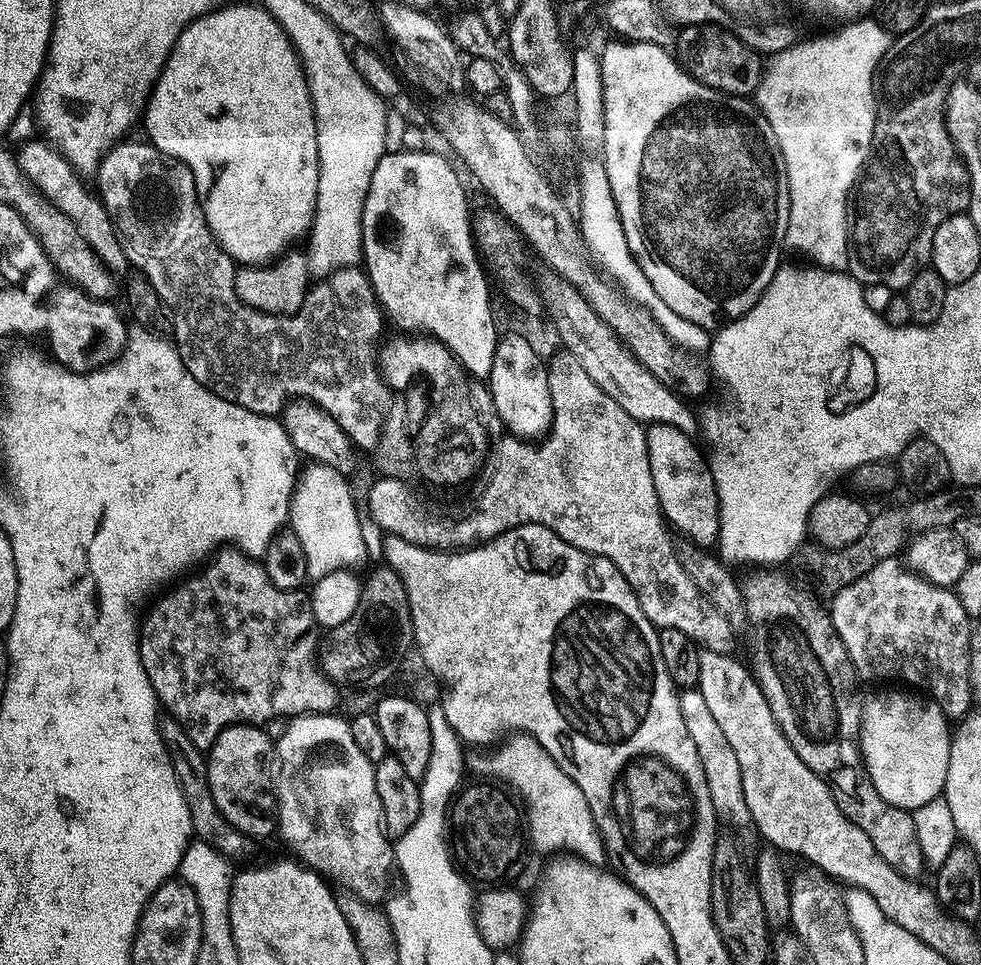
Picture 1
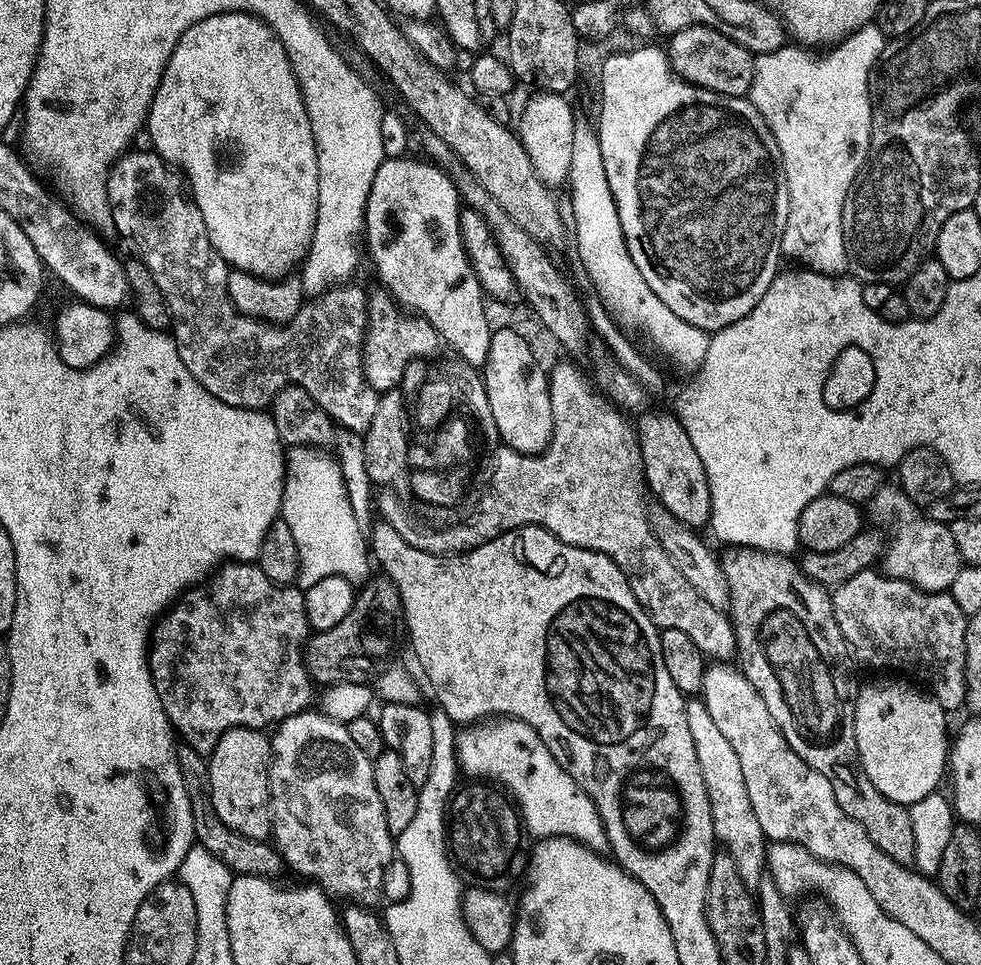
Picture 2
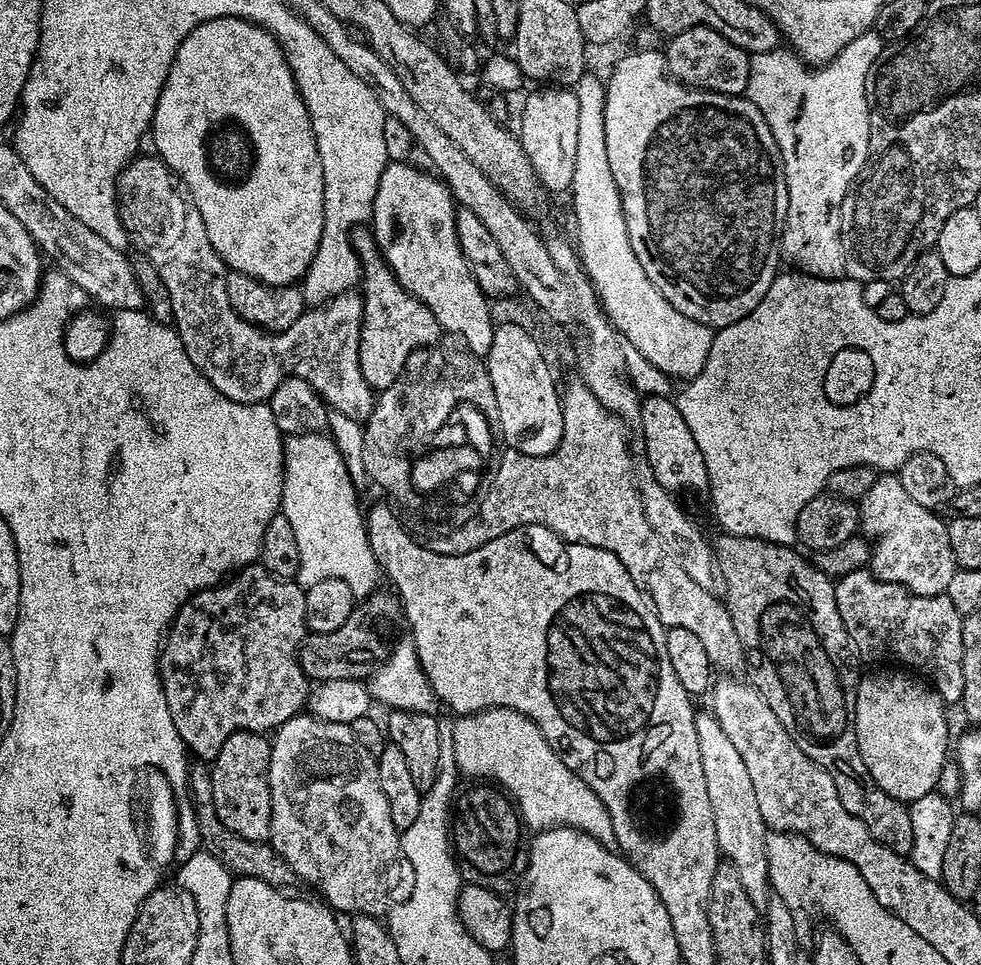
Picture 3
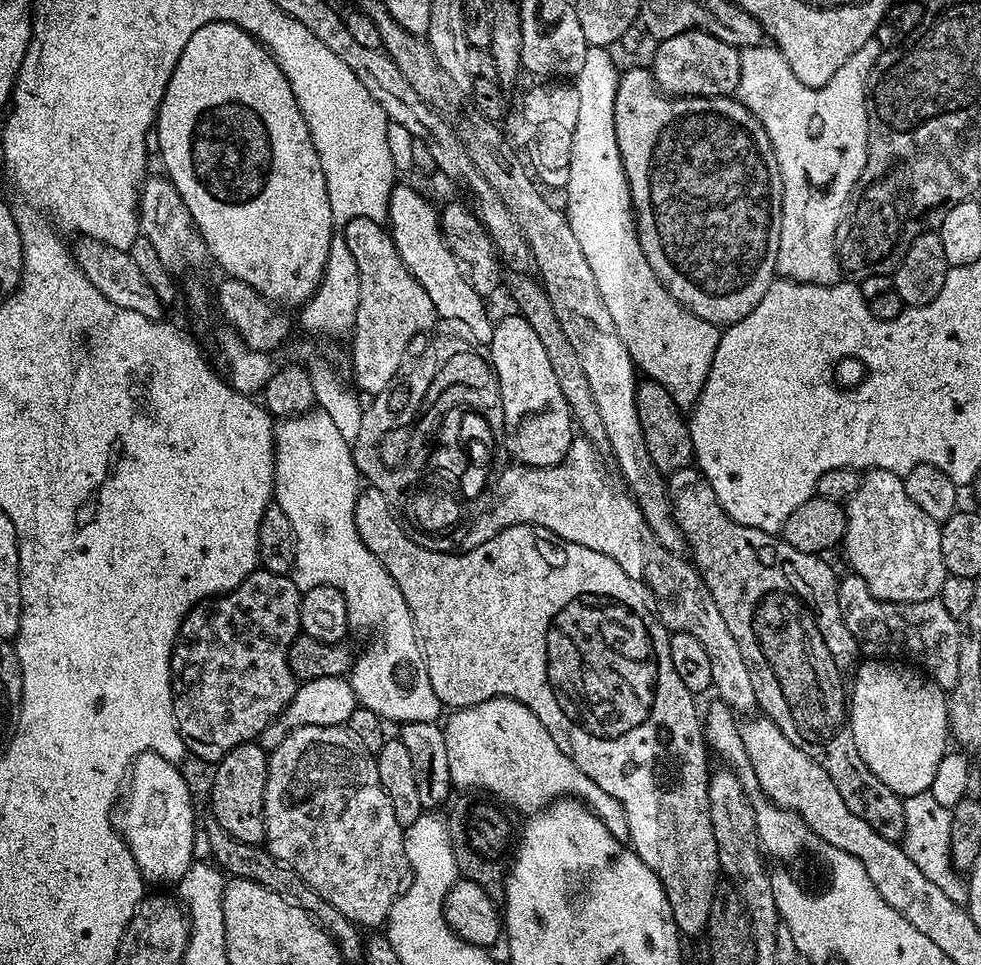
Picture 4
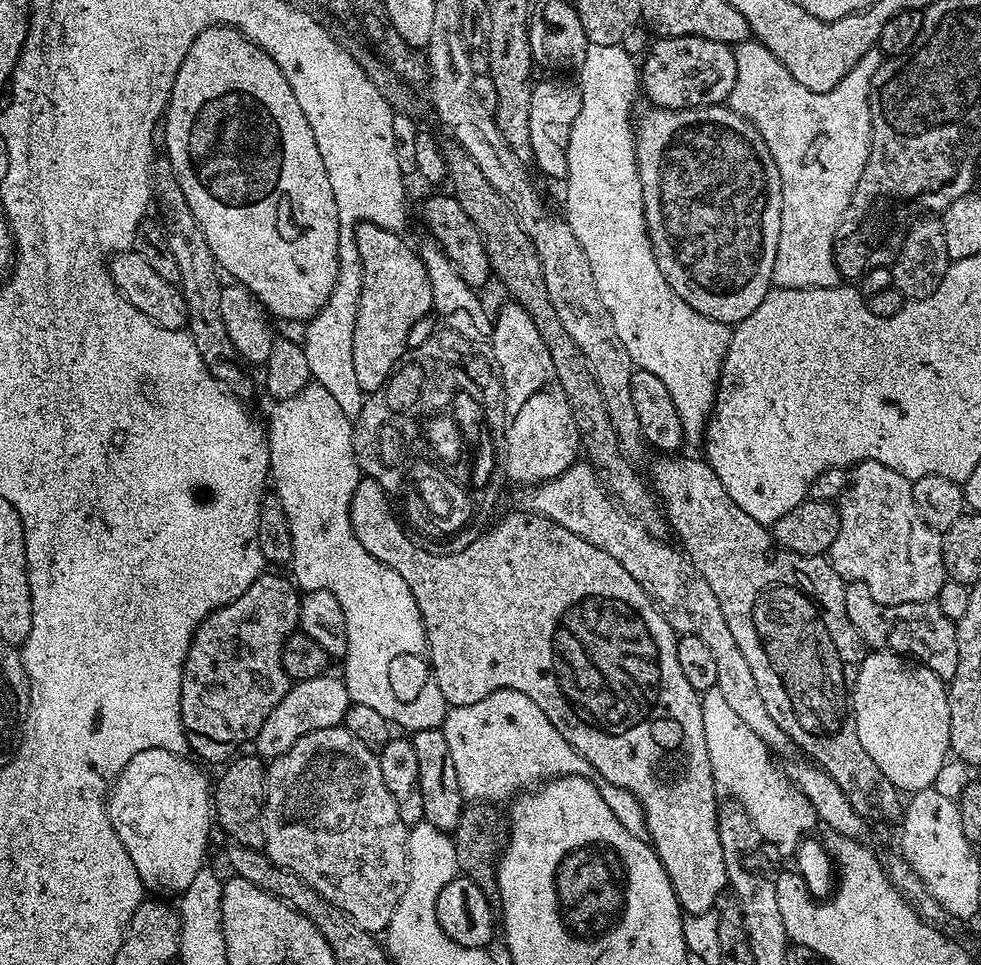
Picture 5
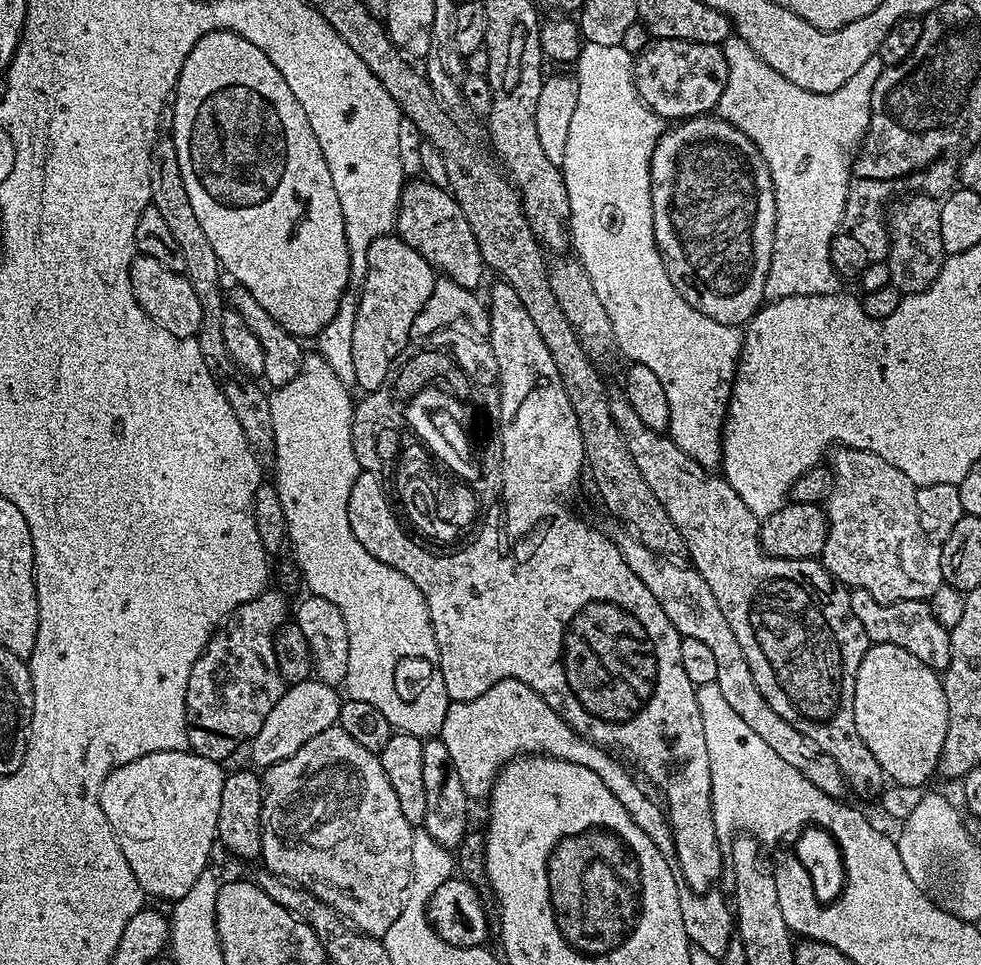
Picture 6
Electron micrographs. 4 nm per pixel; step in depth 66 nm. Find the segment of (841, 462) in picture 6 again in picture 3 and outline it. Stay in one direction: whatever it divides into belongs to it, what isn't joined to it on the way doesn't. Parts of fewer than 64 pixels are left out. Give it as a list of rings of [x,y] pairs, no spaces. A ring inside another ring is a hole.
[[[877,475],[870,494],[859,502],[859,531],[870,541],[872,558],[870,571],[887,584],[897,584],[919,596],[939,596],[947,593],[950,578],[954,578],[957,563],[951,549],[948,525],[940,521],[935,511],[923,508],[902,488],[899,475]]]

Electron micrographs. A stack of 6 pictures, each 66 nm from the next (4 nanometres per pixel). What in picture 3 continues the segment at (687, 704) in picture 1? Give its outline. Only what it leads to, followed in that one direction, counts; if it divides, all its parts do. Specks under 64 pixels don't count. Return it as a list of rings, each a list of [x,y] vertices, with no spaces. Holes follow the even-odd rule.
[[[697,711],[694,730],[698,732],[698,750],[702,753],[702,775],[706,777],[706,794],[710,797],[710,806],[714,814],[714,834],[718,834],[721,857],[727,864],[734,866],[750,902],[754,902],[754,906],[762,910],[770,895],[766,862],[769,829],[762,818],[762,810],[758,810],[758,798],[754,795],[754,786],[750,783],[746,762],[742,762],[742,754],[738,754],[734,742],[730,742],[726,730],[722,730],[718,718],[712,715],[711,711]]]

